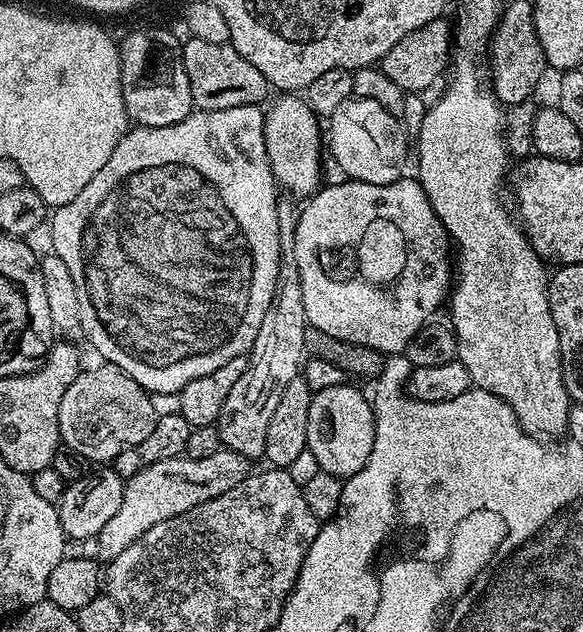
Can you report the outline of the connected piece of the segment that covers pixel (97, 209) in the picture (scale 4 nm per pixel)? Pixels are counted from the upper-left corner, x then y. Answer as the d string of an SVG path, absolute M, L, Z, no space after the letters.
M242 105L234 109L214 109L213 111L196 109L193 110L192 114L187 115L185 119L178 121L178 125L166 125L165 127L141 127L136 125L125 131L122 141L118 141L114 153L110 153L110 161L106 161L106 165L102 165L102 169L98 169L98 173L94 173L94 181L90 181L90 185L86 185L86 189L82 189L82 193L78 193L78 197L74 197L74 201L55 208L50 215L50 227L52 223L51 250L58 257L62 257L62 261L66 261L66 269L70 269L70 274L74 277L74 285L78 292L79 334L88 338L89 345L101 355L99 358L103 362L113 363L118 366L119 369L124 370L138 385L144 387L151 394L179 393L186 385L190 385L190 381L195 381L197 377L206 377L206 373L214 373L214 369L226 365L226 361L234 361L234 357L239 355L247 356L254 345L254 337L258 337L258 328L262 326L262 317L266 317L266 309L270 309L270 301L274 297L274 289L278 281L280 238L278 237L277 198L278 184L276 178L272 176L270 161L266 153L264 111L257 105Z

